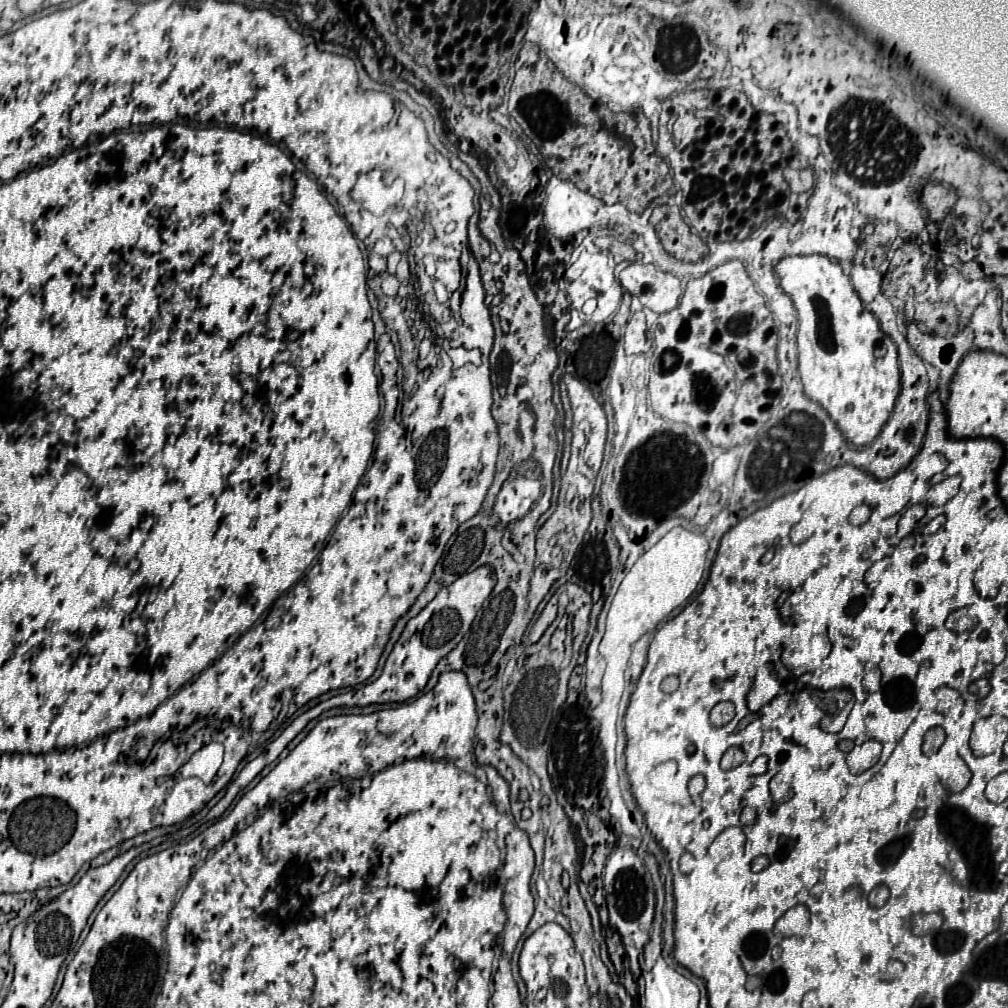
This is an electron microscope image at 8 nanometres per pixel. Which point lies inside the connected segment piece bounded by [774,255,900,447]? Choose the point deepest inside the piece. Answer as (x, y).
(837, 337)

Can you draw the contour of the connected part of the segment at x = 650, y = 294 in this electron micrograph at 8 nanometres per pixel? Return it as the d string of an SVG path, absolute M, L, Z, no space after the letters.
M630 263L626 269L622 269L620 283L630 295L636 295L640 303L654 313L672 311L682 295L678 277L644 263Z

